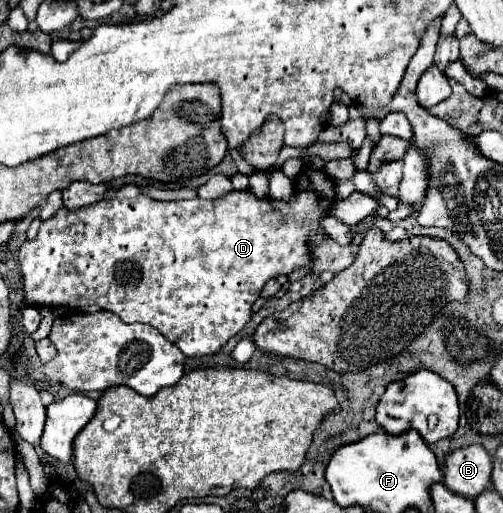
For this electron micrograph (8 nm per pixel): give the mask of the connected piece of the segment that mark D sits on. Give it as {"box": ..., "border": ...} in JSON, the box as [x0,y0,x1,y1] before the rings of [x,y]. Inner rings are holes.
{"box":[18,167,336,357],"border":[[[312,167],[302,169],[302,173],[298,175],[298,183],[296,183],[296,201],[288,201],[288,203],[276,201],[270,197],[258,199],[250,191],[232,191],[232,193],[222,195],[222,197],[212,199],[212,201],[204,201],[204,199],[158,201],[158,199],[144,195],[136,185],[122,185],[114,197],[102,199],[88,209],[66,209],[66,207],[58,209],[58,213],[52,219],[44,221],[40,225],[36,239],[24,241],[24,245],[18,251],[18,261],[20,261],[20,269],[22,269],[22,283],[24,283],[24,301],[26,301],[26,305],[34,305],[34,307],[64,305],[70,309],[78,309],[78,307],[86,307],[86,305],[98,305],[100,309],[106,309],[106,311],[120,315],[122,321],[126,321],[126,323],[140,321],[140,323],[148,323],[148,325],[156,327],[164,337],[168,337],[170,341],[180,345],[180,349],[186,357],[212,355],[212,353],[220,351],[220,347],[226,345],[226,341],[230,337],[234,337],[236,333],[240,333],[246,327],[246,323],[252,317],[252,305],[260,297],[262,287],[266,285],[268,279],[272,279],[280,273],[288,275],[290,271],[310,263],[310,249],[306,245],[306,237],[310,231],[322,231],[320,219],[328,213],[330,203],[334,201],[334,195],[336,195],[336,185],[330,181],[330,177],[324,171],[312,169]]]}

